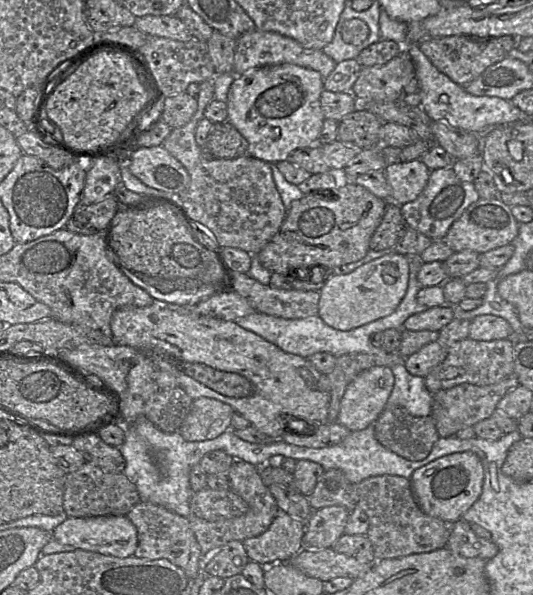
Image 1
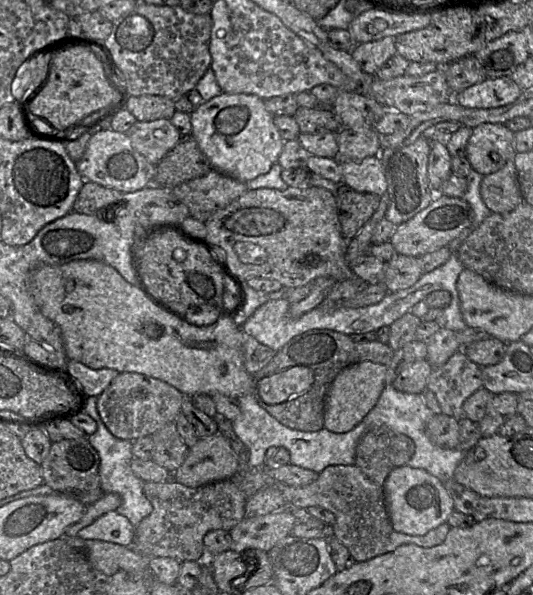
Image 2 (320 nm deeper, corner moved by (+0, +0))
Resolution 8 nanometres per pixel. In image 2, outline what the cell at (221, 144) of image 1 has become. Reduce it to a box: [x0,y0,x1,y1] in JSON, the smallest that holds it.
[152,135,211,187]

